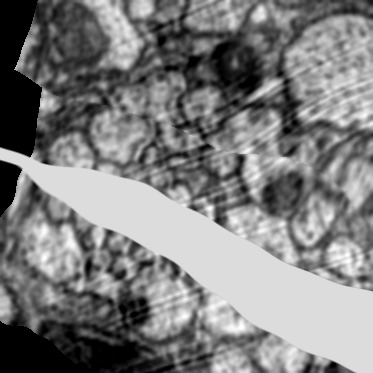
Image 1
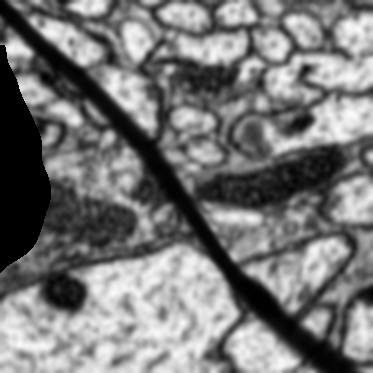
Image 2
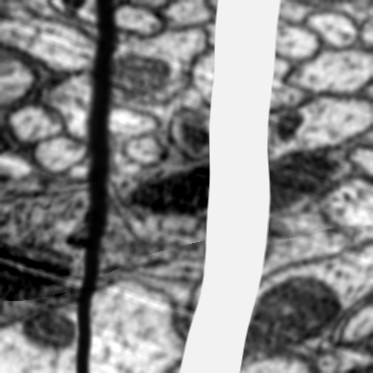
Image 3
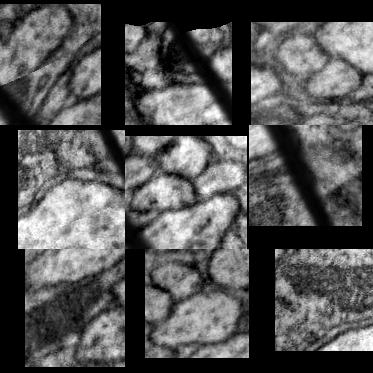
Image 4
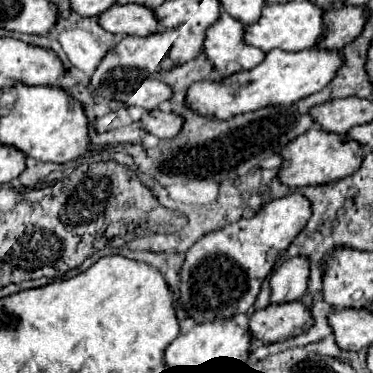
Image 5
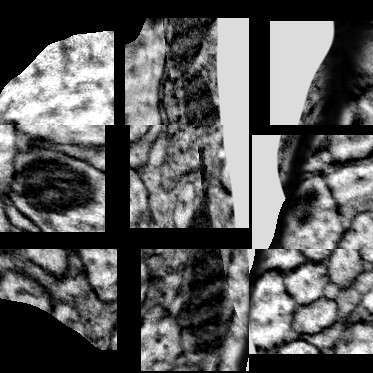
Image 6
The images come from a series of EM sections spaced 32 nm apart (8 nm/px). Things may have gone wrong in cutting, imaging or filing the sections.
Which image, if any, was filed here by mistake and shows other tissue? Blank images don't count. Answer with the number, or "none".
1

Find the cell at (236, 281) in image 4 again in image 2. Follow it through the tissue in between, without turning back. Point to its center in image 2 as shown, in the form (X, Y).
(362, 36)

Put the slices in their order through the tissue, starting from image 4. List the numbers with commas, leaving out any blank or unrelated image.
4, 6, 5, 2, 3

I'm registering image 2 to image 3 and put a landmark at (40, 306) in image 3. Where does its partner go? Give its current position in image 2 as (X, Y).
(55, 269)

